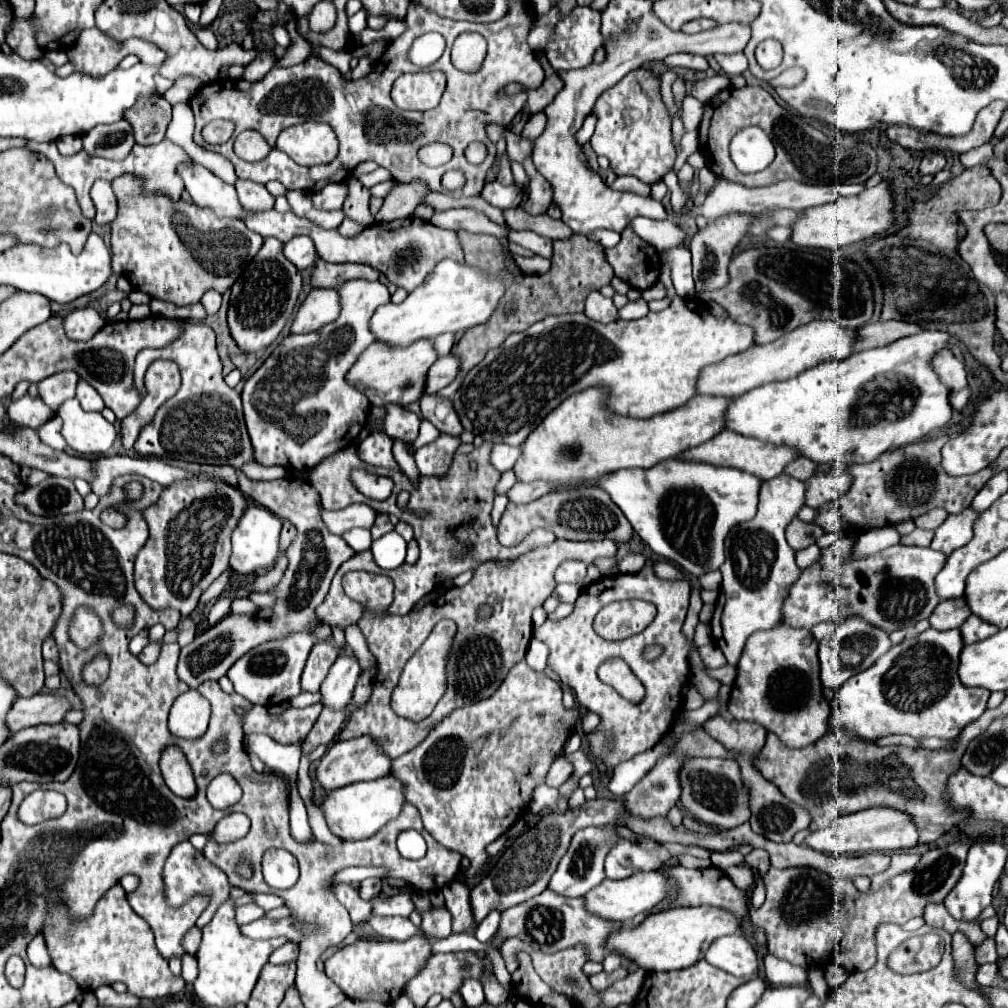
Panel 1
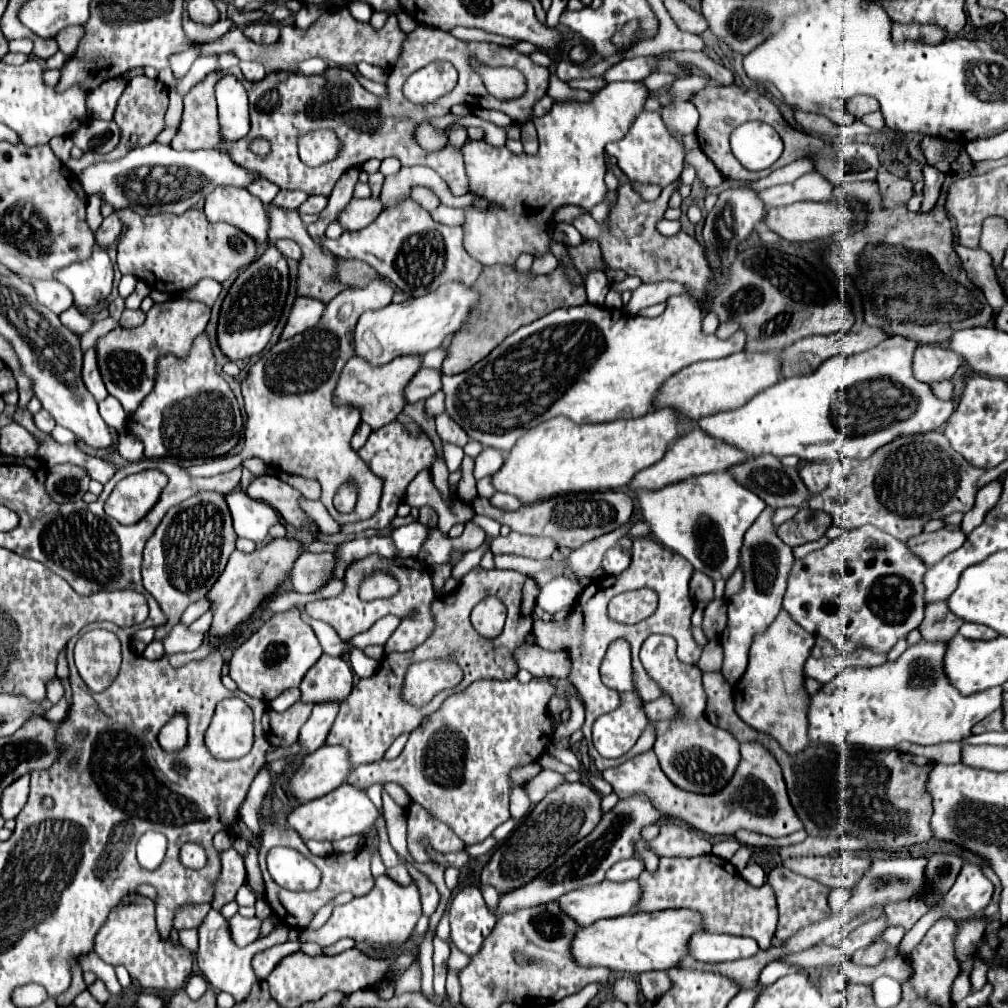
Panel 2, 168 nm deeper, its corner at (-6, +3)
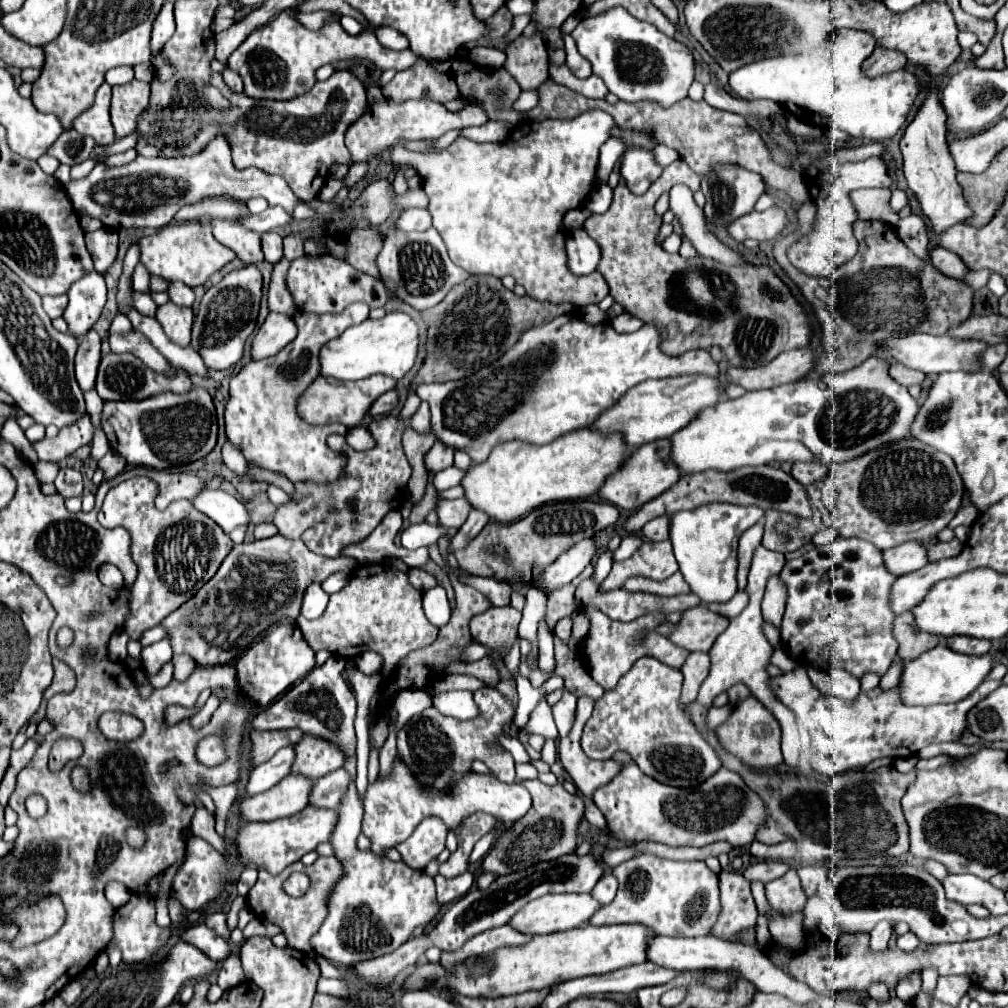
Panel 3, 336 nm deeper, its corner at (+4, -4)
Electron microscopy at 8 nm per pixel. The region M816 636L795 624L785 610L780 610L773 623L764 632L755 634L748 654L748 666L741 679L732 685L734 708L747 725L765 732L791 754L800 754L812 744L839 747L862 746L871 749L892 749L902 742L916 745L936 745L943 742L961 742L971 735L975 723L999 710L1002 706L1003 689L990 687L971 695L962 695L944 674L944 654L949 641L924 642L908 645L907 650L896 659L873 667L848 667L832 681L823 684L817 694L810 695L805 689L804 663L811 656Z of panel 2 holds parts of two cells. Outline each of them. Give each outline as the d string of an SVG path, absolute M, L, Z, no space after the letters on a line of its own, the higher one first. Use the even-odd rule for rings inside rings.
M780 610L764 632L754 635L745 674L732 685L734 708L740 719L774 737L780 747L791 754L804 752L811 743L808 735L811 695L805 689L804 663L811 656L815 637L795 624L785 610Z
M949 641L943 642L924 642L915 645L908 645L907 650L896 659L884 663L883 665L873 667L848 667L841 674L836 676L832 681L823 684L823 688L817 694L811 696L811 705L808 708L808 735L812 744L824 744L824 746L839 745L839 747L848 746L862 746L867 747L866 750L871 749L892 749L896 748L897 744L902 742L916 743L916 745L936 745L943 742L961 742L968 735L971 735L971 728L975 723L983 721L986 717L999 710L1002 706L1003 689L1001 686L990 687L985 691L978 691L971 695L962 695L955 686L952 686L951 680L944 674L944 654L948 649Z

